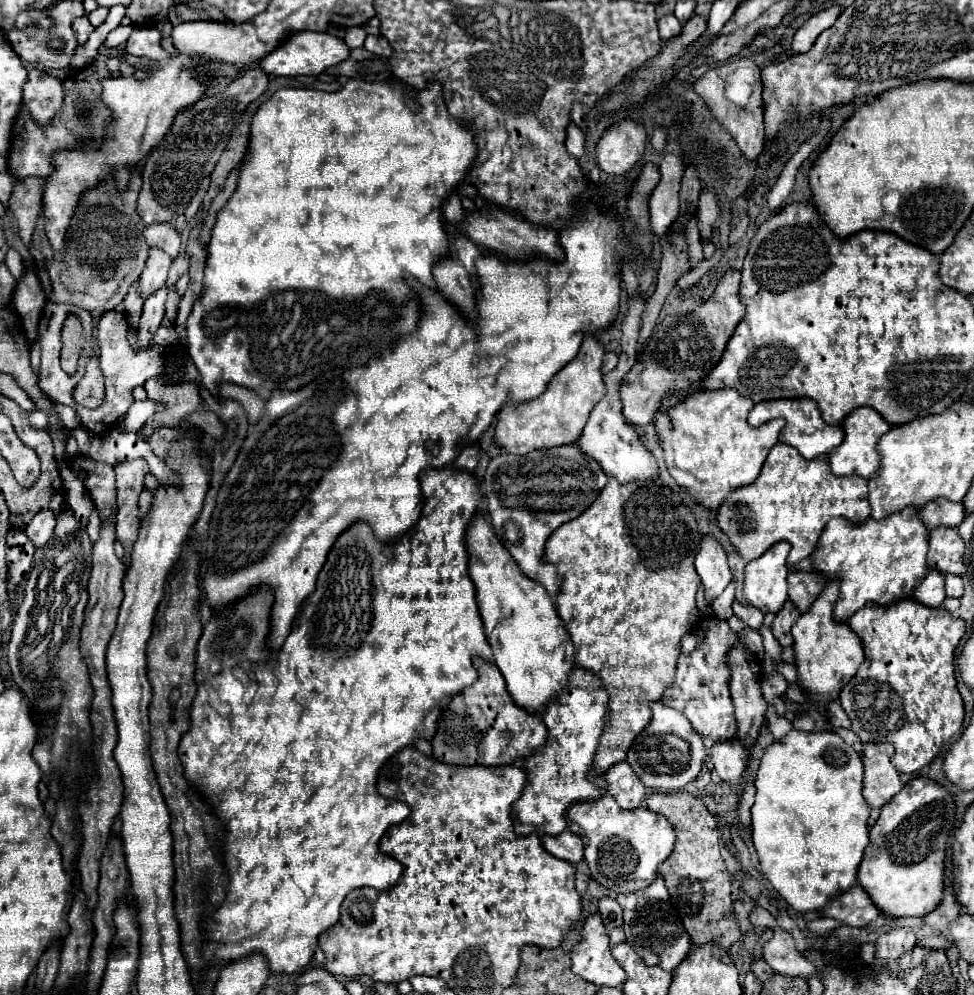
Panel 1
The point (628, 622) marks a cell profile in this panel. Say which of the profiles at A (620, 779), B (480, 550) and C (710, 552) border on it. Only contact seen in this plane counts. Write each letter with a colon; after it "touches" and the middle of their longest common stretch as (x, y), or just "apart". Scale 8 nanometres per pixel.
A: touches (612, 765)
B: touches (563, 623)
C: touches (694, 561)

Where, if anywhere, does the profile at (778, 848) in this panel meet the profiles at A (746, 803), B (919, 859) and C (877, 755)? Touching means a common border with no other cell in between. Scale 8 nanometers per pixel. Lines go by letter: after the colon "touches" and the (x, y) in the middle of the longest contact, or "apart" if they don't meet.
A: touches (753, 803)
B: touches (862, 856)
C: touches (862, 784)

